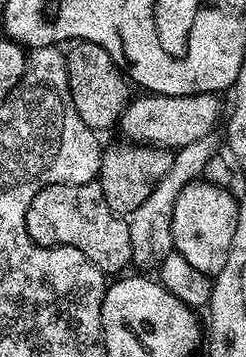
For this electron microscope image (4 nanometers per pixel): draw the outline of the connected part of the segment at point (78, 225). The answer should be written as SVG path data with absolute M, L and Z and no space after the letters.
M98 180L46 185L37 191L27 208L27 230L39 245L64 245L81 251L104 275L122 274L126 270L123 268L131 265L129 227L126 220L105 203Z

